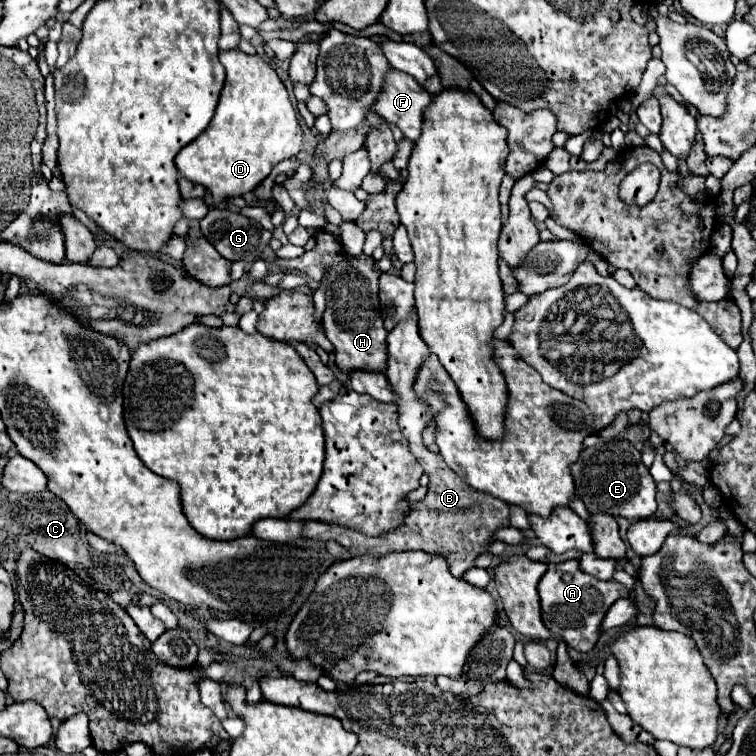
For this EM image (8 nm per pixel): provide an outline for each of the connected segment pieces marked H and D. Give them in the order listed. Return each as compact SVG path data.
M319 230L315 236L317 246L293 260L277 260L281 270L299 270L317 282L323 276L323 268L331 266L331 286L327 290L327 308L323 312L323 328L329 342L335 346L335 364L341 372L349 374L355 370L365 372L381 372L387 368L387 330L383 328L383 320L379 316L379 298L377 298L377 280L379 272L373 270L373 260L361 254L359 258L351 258L343 252L341 244L335 242L331 234Z
M241 50L219 52L219 60L225 66L225 86L221 90L215 116L211 118L209 126L175 156L177 170L185 178L205 186L213 194L213 206L221 204L229 196L243 196L247 192L253 192L271 174L275 164L299 154L303 136L287 90L269 62L265 62L259 54L249 56Z

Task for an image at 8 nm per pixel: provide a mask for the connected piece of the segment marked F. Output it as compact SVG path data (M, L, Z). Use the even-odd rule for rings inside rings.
M391 70L385 78L385 88L373 104L373 110L387 122L395 124L405 138L417 142L423 128L423 110L431 104L433 96L423 90L409 74Z

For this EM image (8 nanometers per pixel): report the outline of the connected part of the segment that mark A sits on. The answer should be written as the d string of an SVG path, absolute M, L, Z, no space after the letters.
M567 560L563 564L549 564L545 576L539 582L539 598L541 598L541 614L545 626L551 630L555 638L567 642L567 646L577 652L591 652L601 634L601 622L607 610L617 602L617 598L627 598L629 590L615 580L601 582L579 570L577 560Z

